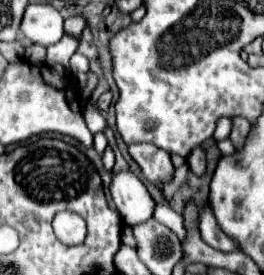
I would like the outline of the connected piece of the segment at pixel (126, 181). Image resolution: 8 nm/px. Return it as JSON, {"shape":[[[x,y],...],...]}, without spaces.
{"shape":[[[120,170],[112,174],[110,196],[116,204],[116,210],[130,226],[152,218],[154,200],[132,170]]]}

